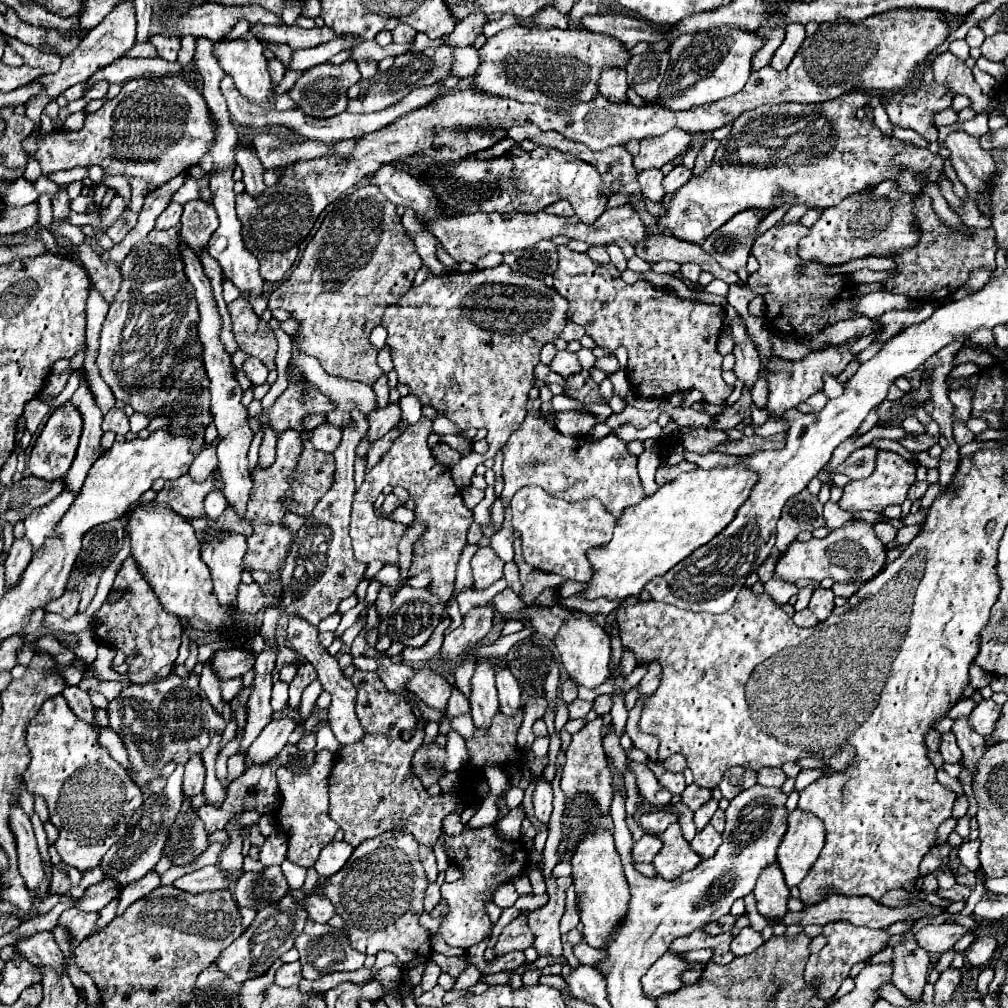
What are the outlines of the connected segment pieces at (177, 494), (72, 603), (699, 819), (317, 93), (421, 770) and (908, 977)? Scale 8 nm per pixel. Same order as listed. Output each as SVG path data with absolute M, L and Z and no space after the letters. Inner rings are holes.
M218 469L212 471L212 475L204 483L196 483L190 475L182 475L174 481L170 481L154 499L154 503L166 503L174 513L190 519L206 519L204 513L204 499L210 491L222 489L224 481L220 479Z
M66 591L66 597L60 597L56 601L52 601L52 611L62 615L64 619L70 619L76 611L78 611L78 599L72 595L78 595L78 591Z
M712 799L712 801L704 803L704 805L694 813L696 831L702 831L702 829L708 825L708 821L712 819L712 815L714 815L714 811L716 811L716 809L718 809L718 801L716 801L716 799Z
M348 59L342 65L332 65L332 63L322 63L318 67L312 67L308 71L304 71L300 75L300 79L288 89L288 95L292 97L292 101L296 103L296 107L314 119L326 119L326 117L334 117L338 113L346 111L348 105L348 89L360 81L360 71L356 61Z
M436 743L428 745L428 747L420 747L414 755L414 773L420 777L420 781L424 783L424 787L430 787L434 783L438 783L438 779L444 775L444 757L446 751L440 749Z
M906 939L894 945L894 957L892 965L896 969L894 973L894 985L908 997L908 999L920 999L922 989L926 985L930 957L916 939Z

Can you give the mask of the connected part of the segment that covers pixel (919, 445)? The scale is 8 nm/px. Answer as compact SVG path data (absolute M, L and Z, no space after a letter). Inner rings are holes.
M906 435L904 439L900 439L900 445L906 447L908 451L912 453L918 453L918 451L926 451L928 447L932 447L934 443L938 443L938 437L932 437L932 435Z

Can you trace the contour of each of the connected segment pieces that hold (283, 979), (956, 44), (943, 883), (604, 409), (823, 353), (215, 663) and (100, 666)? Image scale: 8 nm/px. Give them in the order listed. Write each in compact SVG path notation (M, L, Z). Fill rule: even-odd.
M294 961L294 963L284 963L284 965L280 965L280 967L276 969L276 979L274 979L274 983L276 983L278 987L292 987L292 985L296 985L300 979L302 979L302 975L300 975L300 963Z
M965 39L955 40L950 43L949 50L956 55L959 59L965 61L970 56L970 47Z
M936 869L934 875L936 875L939 888L941 889L949 889L956 884L955 877L952 873L946 873L946 871L942 871L942 869Z
M590 403L590 405L588 405L588 409L592 409L592 411L594 411L594 415L598 417L598 423L606 421L606 419L612 415L612 409L610 409L606 403Z
M840 345L836 347L826 347L826 349L820 349L820 351L810 351L808 355L804 355L802 359L798 361L786 361L786 359L776 359L772 357L766 367L784 367L782 371L778 373L768 373L766 381L768 381L768 409L776 415L796 407L798 403L806 401L810 395L818 393L820 391L820 385L822 385L822 375L824 373L832 373L834 377L840 375L844 371L844 367L850 363L854 355L850 351L844 351Z
M220 649L208 661L214 667L216 677L220 679L234 679L242 677L248 669L252 669L256 653L244 649Z
M102 645L102 653L98 655L94 667L88 669L84 675L86 677L98 677L102 681L120 681L129 686L130 682L127 675L120 675L120 673L116 673L116 671L110 669L114 655L116 655L116 649L114 647Z

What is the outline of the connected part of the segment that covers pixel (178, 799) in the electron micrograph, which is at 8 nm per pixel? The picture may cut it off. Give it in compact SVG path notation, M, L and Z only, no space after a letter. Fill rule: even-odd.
M178 765L176 771L168 777L162 793L152 795L144 801L144 805L132 815L124 837L120 837L120 841L116 841L106 851L106 855L102 857L100 869L104 871L106 877L110 877L116 883L118 889L124 889L126 885L142 879L160 861L160 849L164 849L164 839L166 839L166 833L168 833L168 825L172 825L172 821L176 819L176 813L180 811L180 805L182 805L182 797L184 797L182 775L184 775L184 767Z

